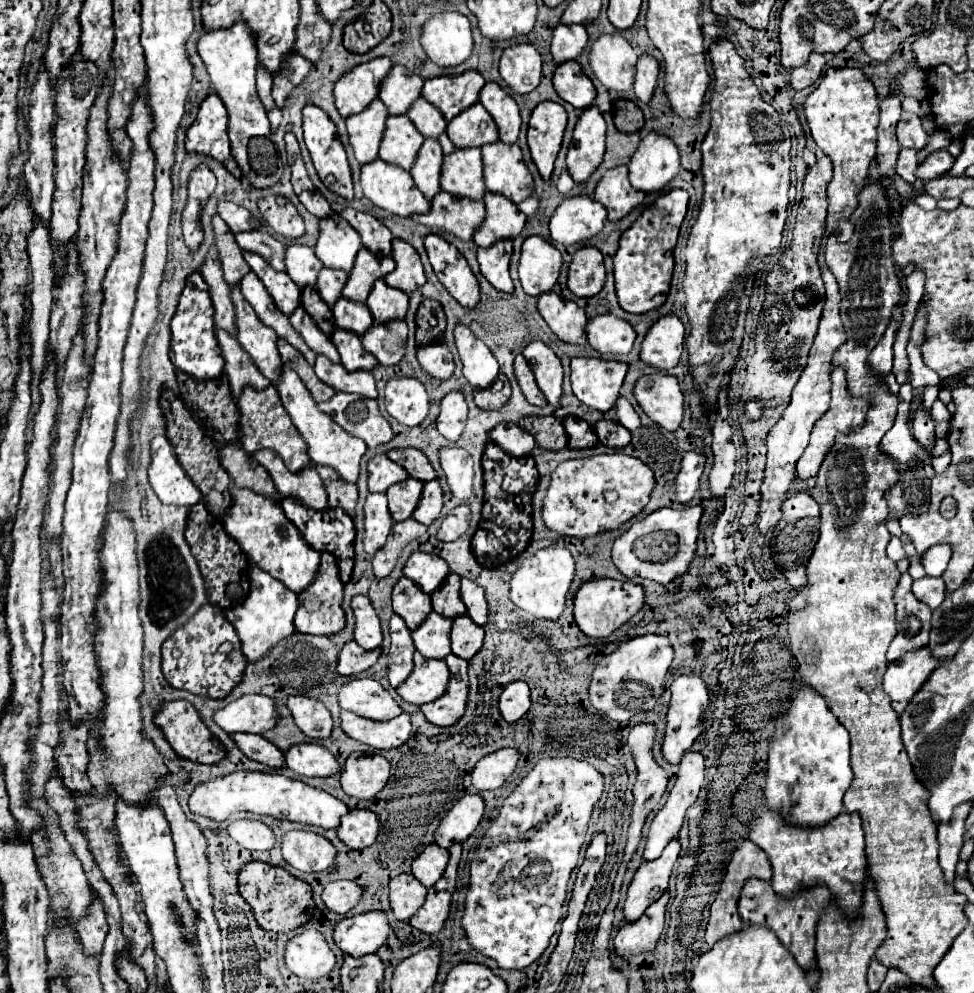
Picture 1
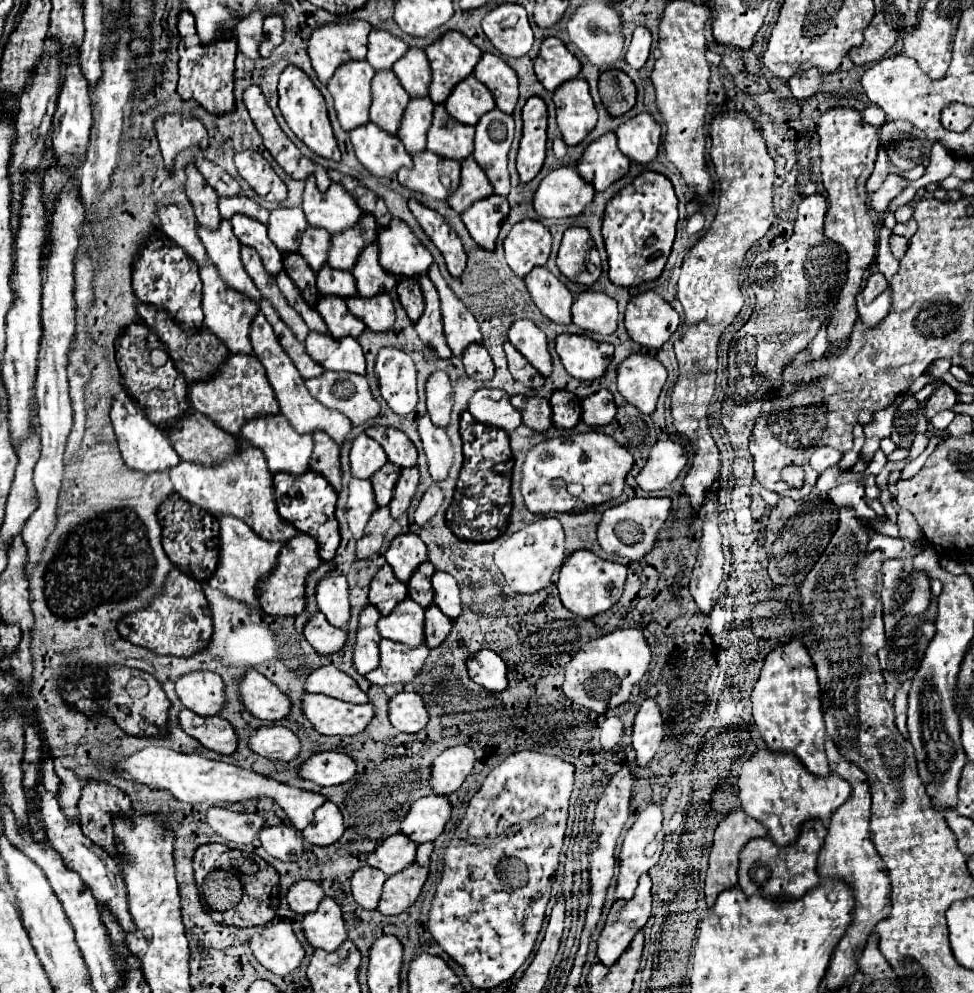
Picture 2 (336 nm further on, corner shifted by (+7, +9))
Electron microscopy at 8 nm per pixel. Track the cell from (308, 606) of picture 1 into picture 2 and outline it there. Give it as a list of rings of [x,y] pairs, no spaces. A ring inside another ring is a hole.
[[[297,533],[289,539],[279,551],[277,567],[257,583],[261,609],[269,615],[299,615],[305,609],[305,577],[317,567],[317,563],[321,563],[321,557],[317,555],[317,541],[311,535]]]

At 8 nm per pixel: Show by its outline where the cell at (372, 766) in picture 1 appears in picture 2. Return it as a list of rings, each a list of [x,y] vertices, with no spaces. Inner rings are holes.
[[[321,751],[305,759],[297,767],[297,771],[299,777],[309,779],[319,787],[329,787],[351,779],[355,775],[355,767],[357,765],[349,755],[335,753],[335,751]]]

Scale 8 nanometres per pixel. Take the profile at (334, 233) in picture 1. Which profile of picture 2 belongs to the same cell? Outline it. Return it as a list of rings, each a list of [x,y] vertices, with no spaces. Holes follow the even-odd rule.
[[[313,175],[305,181],[303,211],[311,227],[323,227],[331,235],[349,229],[349,225],[357,223],[363,213],[353,195],[349,195],[341,183],[331,183],[331,187],[321,193]]]

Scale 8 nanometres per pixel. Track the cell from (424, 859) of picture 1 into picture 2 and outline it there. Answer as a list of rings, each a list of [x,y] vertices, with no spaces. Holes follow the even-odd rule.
[[[397,833],[397,835],[391,835],[389,839],[385,839],[373,853],[369,853],[367,865],[381,869],[389,877],[389,875],[409,867],[409,863],[413,863],[415,851],[417,851],[417,845],[409,843],[409,839],[405,839],[405,835]]]

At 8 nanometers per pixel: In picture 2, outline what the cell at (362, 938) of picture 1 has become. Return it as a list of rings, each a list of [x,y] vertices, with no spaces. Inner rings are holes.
[[[331,897],[321,899],[319,909],[303,917],[301,929],[307,943],[315,949],[335,951],[347,939],[347,927],[341,907]]]

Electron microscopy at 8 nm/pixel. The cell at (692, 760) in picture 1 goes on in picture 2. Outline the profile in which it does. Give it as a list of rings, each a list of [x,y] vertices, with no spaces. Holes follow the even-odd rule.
[[[651,803],[645,811],[641,811],[641,815],[633,823],[633,827],[627,831],[623,845],[621,845],[621,853],[619,853],[619,879],[617,879],[615,899],[625,899],[625,901],[631,899],[639,877],[643,873],[647,873],[653,865],[657,865],[659,855],[663,851],[663,837],[665,837],[663,829],[661,829],[661,821],[663,821],[661,805]]]

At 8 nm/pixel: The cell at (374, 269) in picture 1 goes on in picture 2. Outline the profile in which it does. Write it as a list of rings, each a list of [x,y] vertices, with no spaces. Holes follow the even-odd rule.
[[[363,213],[351,229],[345,229],[341,233],[331,235],[331,247],[329,247],[327,263],[335,269],[351,271],[361,249],[375,243],[375,239],[377,239],[375,233],[377,233],[377,223],[375,223],[373,215]]]

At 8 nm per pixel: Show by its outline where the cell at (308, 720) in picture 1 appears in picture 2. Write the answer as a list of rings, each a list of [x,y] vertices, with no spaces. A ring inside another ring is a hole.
[[[249,669],[239,679],[239,697],[243,707],[263,721],[277,721],[289,713],[289,699],[255,669]]]

